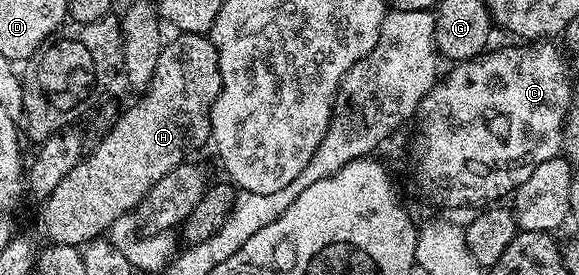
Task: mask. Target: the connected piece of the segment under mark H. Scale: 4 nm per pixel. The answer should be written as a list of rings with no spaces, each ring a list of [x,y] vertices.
[[[181,34],[175,35],[176,39],[172,43],[170,41],[163,47],[161,55],[158,56],[157,67],[154,68],[153,79],[150,80],[149,88],[144,94],[139,95],[135,99],[137,101],[117,120],[112,126],[112,131],[101,140],[96,146],[96,151],[92,155],[81,157],[78,164],[74,164],[74,168],[70,168],[70,172],[66,172],[66,176],[62,176],[62,180],[58,180],[58,184],[53,188],[51,194],[43,199],[44,207],[40,210],[40,226],[49,234],[51,241],[56,244],[68,244],[80,248],[85,243],[99,239],[123,214],[128,214],[139,207],[141,200],[146,196],[146,192],[150,192],[150,188],[154,188],[154,184],[158,184],[158,180],[162,180],[162,176],[166,176],[166,172],[170,172],[174,168],[178,168],[189,157],[188,154],[195,146],[206,143],[212,136],[212,109],[214,108],[214,100],[220,91],[220,65],[218,64],[218,52],[213,44],[211,37],[202,34]]]

